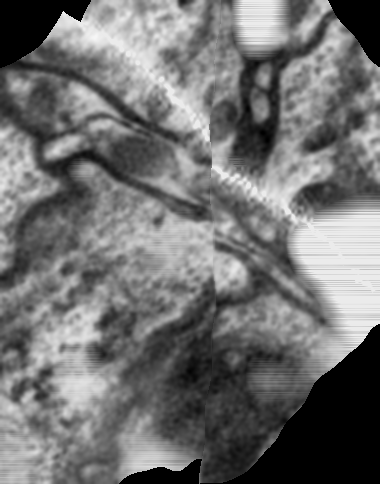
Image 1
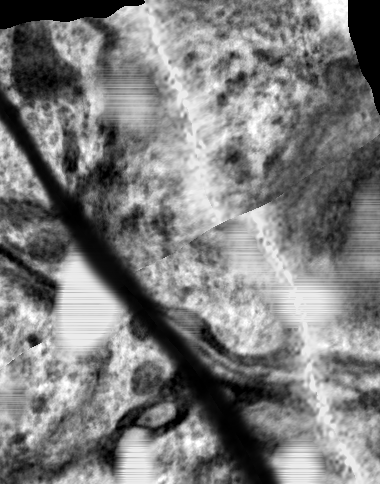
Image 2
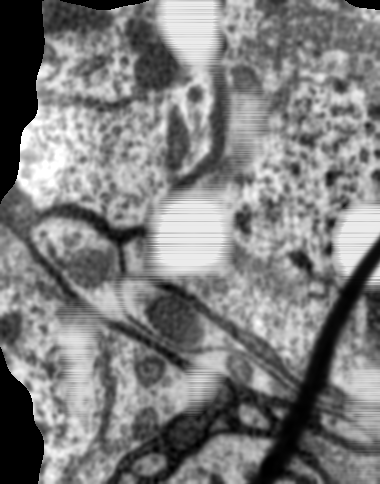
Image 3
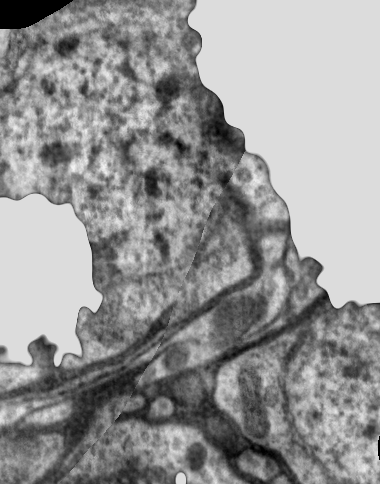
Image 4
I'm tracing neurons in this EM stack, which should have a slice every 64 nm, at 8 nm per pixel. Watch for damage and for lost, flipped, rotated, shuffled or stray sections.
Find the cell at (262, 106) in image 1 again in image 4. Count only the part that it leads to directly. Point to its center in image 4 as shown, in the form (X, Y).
(255, 464)

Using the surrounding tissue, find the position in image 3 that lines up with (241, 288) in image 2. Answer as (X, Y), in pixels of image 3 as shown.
(310, 327)

